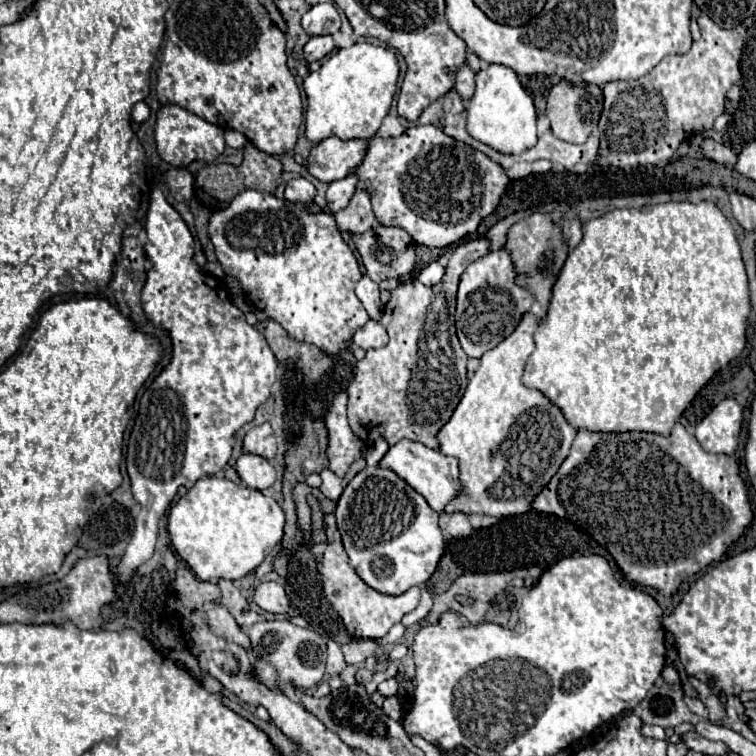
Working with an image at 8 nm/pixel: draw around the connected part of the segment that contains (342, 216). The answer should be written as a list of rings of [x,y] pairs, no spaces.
[[[357,191],[351,199],[351,203],[335,213],[337,219],[337,227],[343,233],[353,233],[353,235],[361,235],[365,231],[369,231],[377,219],[371,211],[371,199],[367,191]]]

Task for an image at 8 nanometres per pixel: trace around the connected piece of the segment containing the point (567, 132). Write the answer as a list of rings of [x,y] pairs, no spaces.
[[[561,81],[551,87],[547,97],[547,117],[551,119],[551,133],[567,143],[585,143],[591,131],[595,129],[603,109],[603,93],[597,85],[571,87],[571,83]]]

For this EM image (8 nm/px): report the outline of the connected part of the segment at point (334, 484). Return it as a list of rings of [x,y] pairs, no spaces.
[[[323,469],[321,471],[321,479],[323,479],[323,485],[321,485],[321,491],[329,497],[329,499],[333,499],[333,501],[337,501],[339,499],[339,495],[343,493],[343,485],[341,485],[341,479],[331,471],[331,469]]]

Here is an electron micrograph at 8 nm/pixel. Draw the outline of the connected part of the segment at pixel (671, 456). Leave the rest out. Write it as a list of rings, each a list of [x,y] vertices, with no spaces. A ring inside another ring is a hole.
[[[677,423],[673,427],[669,437],[661,437],[655,433],[637,433],[637,431],[629,431],[629,433],[591,433],[591,431],[583,431],[583,429],[577,431],[577,437],[573,441],[569,457],[563,461],[563,465],[559,467],[555,477],[541,491],[541,495],[537,495],[537,499],[533,501],[533,509],[541,511],[541,513],[551,513],[551,515],[569,519],[575,525],[581,525],[603,549],[607,549],[607,553],[613,557],[613,561],[621,569],[625,581],[635,583],[635,585],[643,585],[643,587],[653,587],[667,597],[673,595],[685,579],[697,575],[699,571],[703,571],[711,563],[721,561],[723,555],[727,553],[727,549],[731,549],[735,545],[735,541],[745,533],[745,529],[753,521],[751,503],[747,499],[747,487],[745,487],[743,479],[739,477],[737,461],[729,455],[713,455],[713,453],[703,451],[701,445],[697,443],[697,439],[691,437],[681,423]]]

